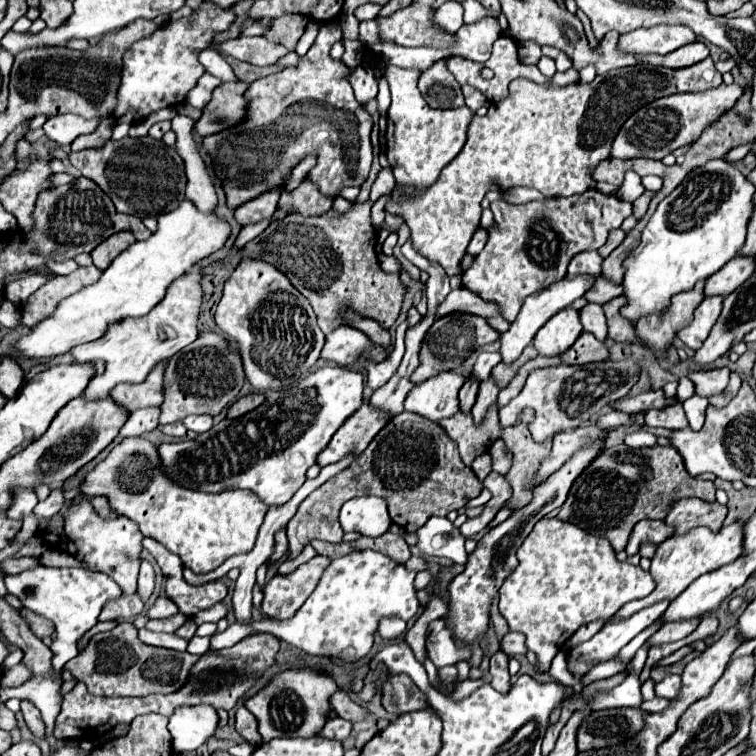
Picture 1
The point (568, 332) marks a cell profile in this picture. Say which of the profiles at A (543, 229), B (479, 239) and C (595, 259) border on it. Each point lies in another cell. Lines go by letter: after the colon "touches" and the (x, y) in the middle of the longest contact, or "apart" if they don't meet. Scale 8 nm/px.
A: apart
B: apart
C: apart

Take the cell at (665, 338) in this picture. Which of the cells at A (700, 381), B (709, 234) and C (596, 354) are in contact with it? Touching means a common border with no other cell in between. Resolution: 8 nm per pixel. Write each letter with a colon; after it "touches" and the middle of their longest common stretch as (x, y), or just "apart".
A: apart
B: touches (669, 301)
C: apart

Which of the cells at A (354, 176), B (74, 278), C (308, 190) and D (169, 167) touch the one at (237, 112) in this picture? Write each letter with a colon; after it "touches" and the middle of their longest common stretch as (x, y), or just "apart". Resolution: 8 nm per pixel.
A: touches (240, 121)
B: apart
C: apart
D: apart

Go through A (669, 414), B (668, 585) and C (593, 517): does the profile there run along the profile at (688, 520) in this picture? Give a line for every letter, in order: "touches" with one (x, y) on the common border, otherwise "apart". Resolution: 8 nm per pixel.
A: apart
B: touches (699, 526)
C: touches (687, 498)

